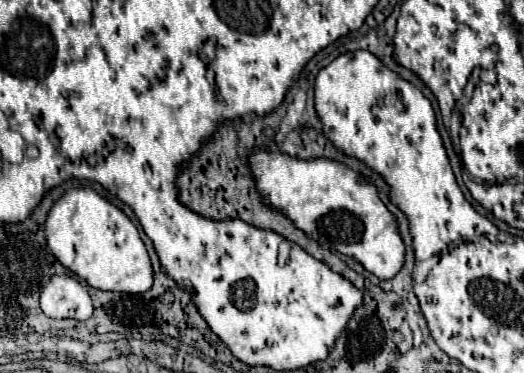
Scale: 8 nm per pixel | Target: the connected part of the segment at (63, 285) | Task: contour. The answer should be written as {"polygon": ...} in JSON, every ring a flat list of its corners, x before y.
{"polygon":[[52,276,40,294,40,308,50,318,88,320,94,307,88,290,70,276]]}

